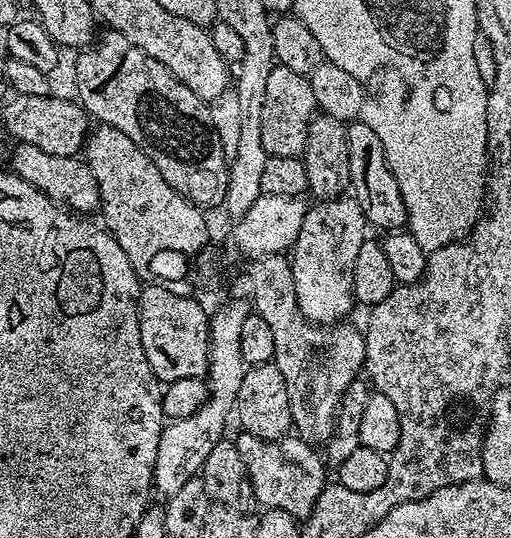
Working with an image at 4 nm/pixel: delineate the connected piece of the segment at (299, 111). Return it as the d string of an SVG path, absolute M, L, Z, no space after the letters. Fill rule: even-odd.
M276 64L269 72L269 80L265 80L263 101L258 110L257 131L261 134L261 144L267 155L272 158L300 157L307 146L307 130L317 114L310 81L304 75Z

